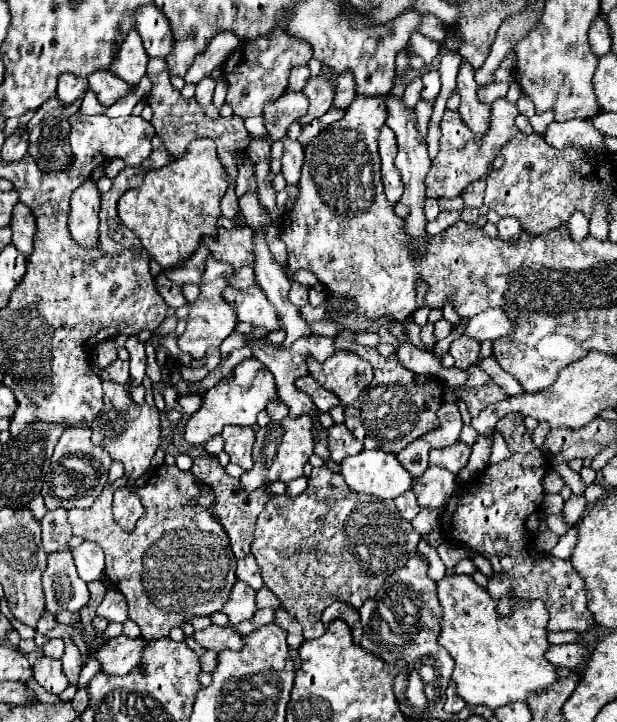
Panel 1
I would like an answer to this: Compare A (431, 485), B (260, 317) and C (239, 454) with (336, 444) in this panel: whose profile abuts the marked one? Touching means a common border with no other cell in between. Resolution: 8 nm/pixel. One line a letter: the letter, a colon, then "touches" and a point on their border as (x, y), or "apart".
A: apart
B: apart
C: apart

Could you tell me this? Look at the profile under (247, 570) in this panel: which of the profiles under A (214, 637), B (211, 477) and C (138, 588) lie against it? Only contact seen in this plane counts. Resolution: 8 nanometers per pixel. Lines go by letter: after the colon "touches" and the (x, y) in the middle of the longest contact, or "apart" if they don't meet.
A: apart
B: touches (244, 557)
C: touches (236, 570)

